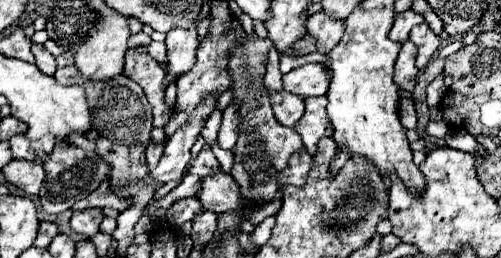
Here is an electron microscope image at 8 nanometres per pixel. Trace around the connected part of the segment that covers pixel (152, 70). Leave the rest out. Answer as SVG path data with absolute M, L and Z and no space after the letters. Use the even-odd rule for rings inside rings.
M129 48L125 54L125 76L135 80L145 96L149 98L151 110L153 110L153 126L161 128L169 122L173 108L165 102L165 70L163 66L149 56L147 48Z

